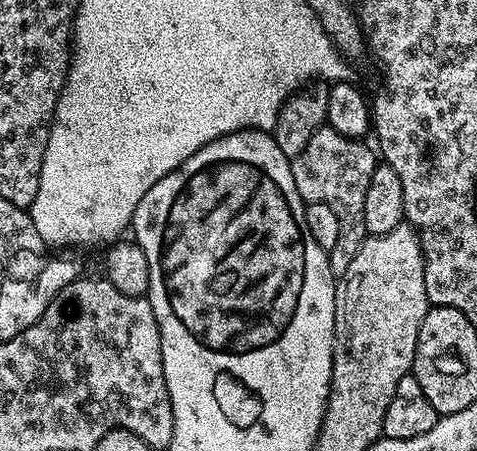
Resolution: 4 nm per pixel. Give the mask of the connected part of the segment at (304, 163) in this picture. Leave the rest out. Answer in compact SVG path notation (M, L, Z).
M327 124L319 128L316 136L308 140L304 152L300 152L300 156L292 159L290 164L292 180L296 180L296 192L300 192L302 199L307 203L328 204L328 208L332 208L340 220L340 236L328 251L330 267L335 276L345 274L348 264L352 264L356 252L360 252L368 237L364 224L364 192L368 192L368 180L372 180L376 154L366 144L356 138L340 136L340 132Z

